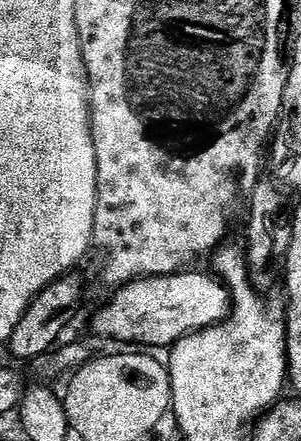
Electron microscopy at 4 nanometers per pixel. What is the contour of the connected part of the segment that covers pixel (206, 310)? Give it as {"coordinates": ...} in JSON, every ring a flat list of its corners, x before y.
{"coordinates":[[183,270,172,276,146,276,143,280,132,280,113,289,114,297,107,304,102,304,94,312,94,332,102,340,119,340,122,346,142,346,169,349,177,340,182,340,191,332,210,328,226,319,230,314,230,291,218,279,217,275,206,272]]}

